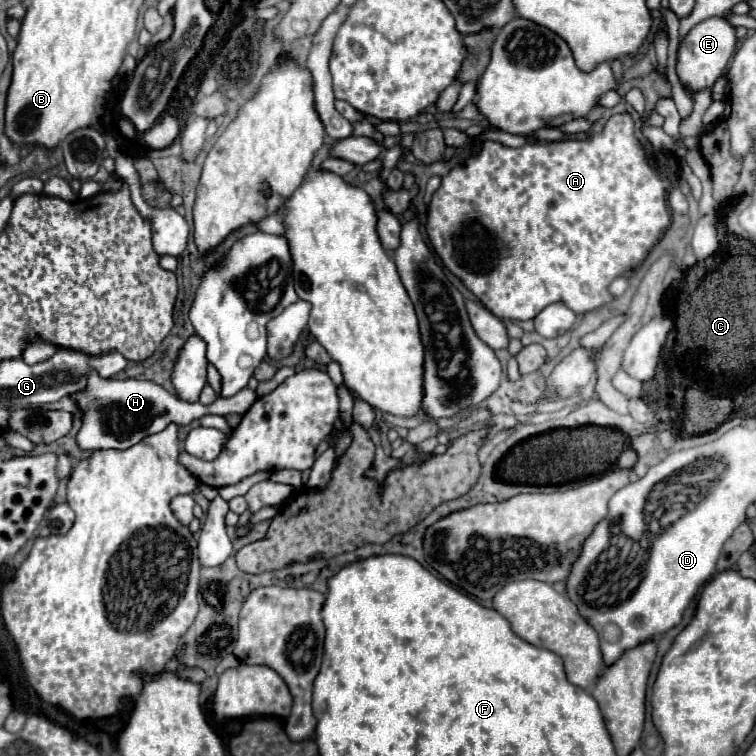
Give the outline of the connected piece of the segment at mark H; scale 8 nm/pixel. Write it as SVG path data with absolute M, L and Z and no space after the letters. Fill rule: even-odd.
M94 369L86 375L86 387L82 391L76 391L70 395L80 413L82 413L82 425L76 435L76 445L82 451L100 451L100 449L130 449L132 445L144 441L144 437L150 437L152 433L164 431L170 423L184 427L192 423L194 419L204 417L206 413L214 415L228 415L228 413L240 413L244 415L256 395L246 387L234 397L228 399L216 399L210 407L204 407L200 403L184 403L176 395L168 393L162 385L154 381L142 381L142 379L106 379L100 377Z

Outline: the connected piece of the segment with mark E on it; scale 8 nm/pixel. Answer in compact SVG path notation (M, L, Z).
M718 15L718 17L710 17L704 19L704 23L698 23L682 41L680 49L678 49L678 77L684 85L690 85L694 93L698 93L700 89L712 87L716 83L716 79L722 75L722 71L726 69L726 65L730 63L734 51L736 51L736 27L728 21L728 15Z

